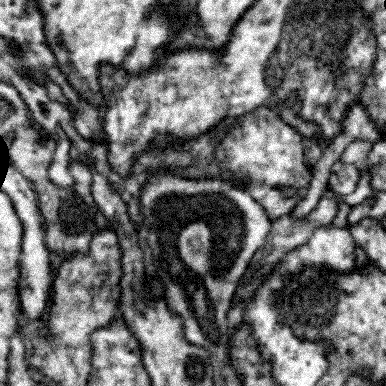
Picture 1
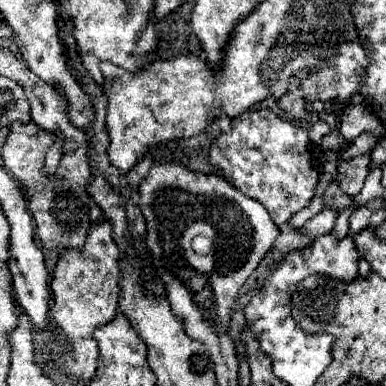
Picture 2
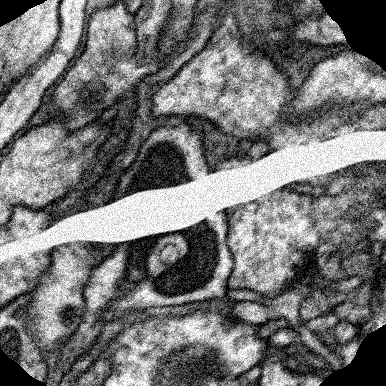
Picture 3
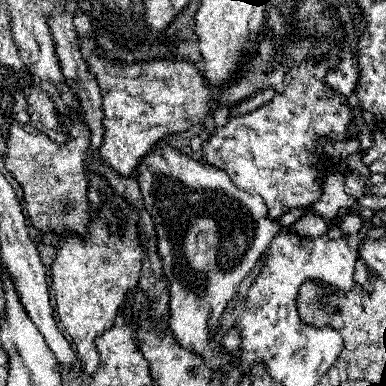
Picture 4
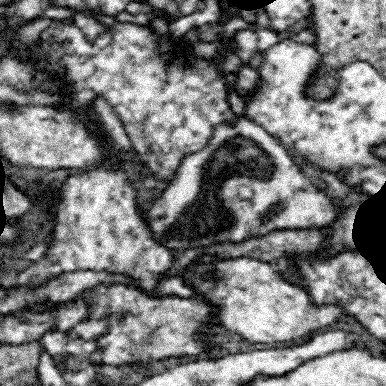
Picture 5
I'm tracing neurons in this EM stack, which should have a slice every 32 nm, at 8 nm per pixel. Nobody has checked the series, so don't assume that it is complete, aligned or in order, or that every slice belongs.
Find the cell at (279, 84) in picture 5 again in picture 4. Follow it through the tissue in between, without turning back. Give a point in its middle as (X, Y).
(296, 355)

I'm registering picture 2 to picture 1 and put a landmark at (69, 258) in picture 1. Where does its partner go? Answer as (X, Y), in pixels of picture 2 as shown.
(63, 259)

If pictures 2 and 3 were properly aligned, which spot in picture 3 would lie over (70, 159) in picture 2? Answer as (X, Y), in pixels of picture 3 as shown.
(130, 67)

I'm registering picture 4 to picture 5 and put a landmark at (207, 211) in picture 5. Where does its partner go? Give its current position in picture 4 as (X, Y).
(181, 204)

